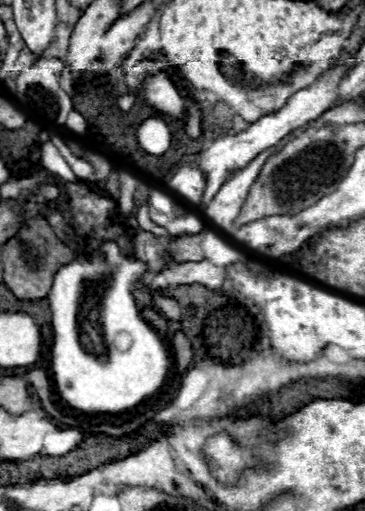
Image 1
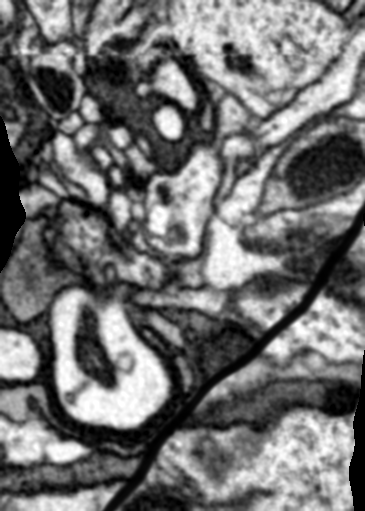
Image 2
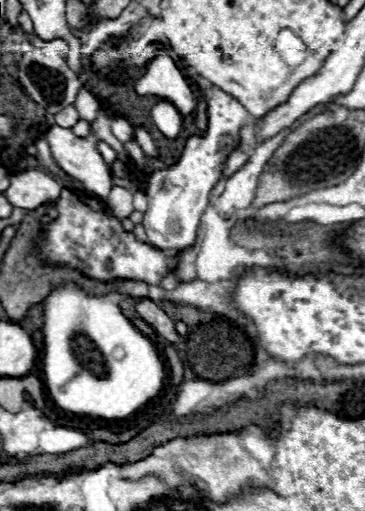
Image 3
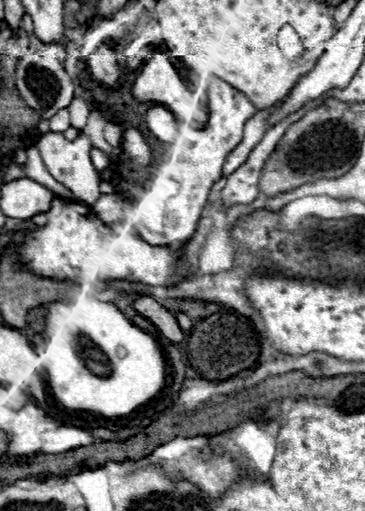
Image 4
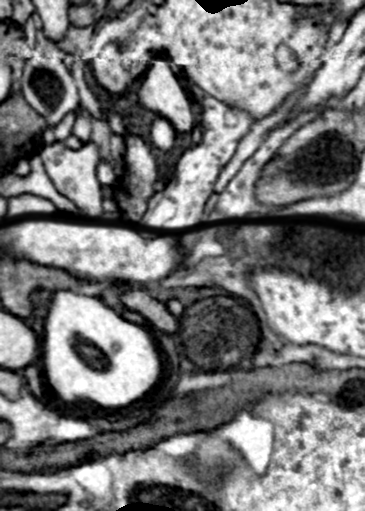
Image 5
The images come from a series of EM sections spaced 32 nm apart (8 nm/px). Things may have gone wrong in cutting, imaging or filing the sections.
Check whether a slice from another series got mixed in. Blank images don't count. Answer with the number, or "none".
none

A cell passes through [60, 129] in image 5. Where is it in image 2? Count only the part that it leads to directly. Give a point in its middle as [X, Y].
[71, 124]

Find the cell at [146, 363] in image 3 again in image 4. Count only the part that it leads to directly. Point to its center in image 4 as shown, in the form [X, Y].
[99, 362]

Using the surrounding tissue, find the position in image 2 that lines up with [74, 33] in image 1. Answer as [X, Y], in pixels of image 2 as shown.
[88, 21]

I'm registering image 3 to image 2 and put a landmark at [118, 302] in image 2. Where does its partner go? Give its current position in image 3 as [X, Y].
[114, 293]

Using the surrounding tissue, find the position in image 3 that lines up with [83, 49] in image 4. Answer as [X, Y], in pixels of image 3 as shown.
[86, 46]

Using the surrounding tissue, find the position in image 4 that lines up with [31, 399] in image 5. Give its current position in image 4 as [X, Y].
[33, 406]

